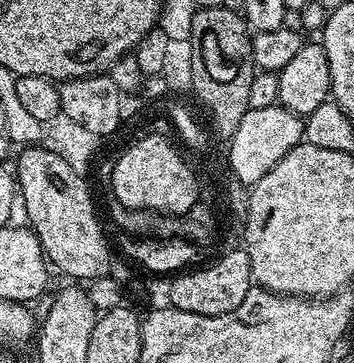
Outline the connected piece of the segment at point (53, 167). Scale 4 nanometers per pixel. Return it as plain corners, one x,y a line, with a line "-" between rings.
27,147
19,157
17,169
17,193
21,198
21,209
27,212
26,224
37,235
43,248
43,256
52,266
55,265
67,277
76,277
76,282
90,283
99,277
110,274
113,254
107,246
107,237
103,234
103,225
95,214
95,201
91,198
91,189
87,177
77,175
65,159
53,151
40,147

